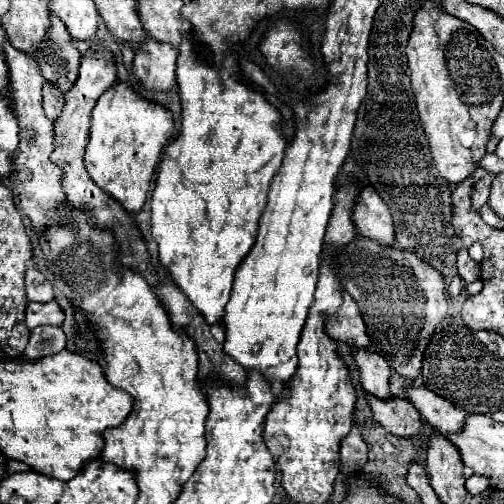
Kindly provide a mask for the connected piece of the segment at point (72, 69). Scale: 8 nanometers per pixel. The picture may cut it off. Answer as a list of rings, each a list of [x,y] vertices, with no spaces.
[[[51,16],[51,28],[47,38],[49,40],[43,40],[35,60],[39,62],[43,78],[59,84],[59,88],[65,92],[77,80],[81,54],[75,48],[65,24],[55,16]]]

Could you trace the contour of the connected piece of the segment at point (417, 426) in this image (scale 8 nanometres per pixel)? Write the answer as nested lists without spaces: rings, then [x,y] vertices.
[[[365,394],[373,418],[391,434],[395,436],[415,436],[421,432],[423,422],[419,412],[413,408],[411,402],[403,398],[375,398],[373,394]]]

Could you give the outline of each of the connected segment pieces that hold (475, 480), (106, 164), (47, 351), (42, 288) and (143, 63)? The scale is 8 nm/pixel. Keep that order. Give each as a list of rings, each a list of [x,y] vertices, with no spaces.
[[[473,474],[471,478],[467,478],[467,492],[469,494],[479,494],[479,492],[483,492],[487,486],[489,486],[489,480],[485,480],[485,476],[481,478],[481,476],[477,476],[477,474]]]
[[[119,82],[97,100],[91,112],[85,168],[93,182],[103,192],[111,194],[127,212],[139,212],[147,200],[151,176],[159,164],[159,158],[173,138],[175,126],[171,112],[163,106],[147,102],[129,86]]]
[[[37,326],[31,330],[29,344],[25,348],[31,360],[59,354],[65,348],[65,334],[59,326]]]
[[[35,268],[27,270],[27,274],[25,274],[25,292],[27,292],[27,300],[31,300],[31,302],[49,302],[49,300],[53,300],[51,282]]]
[[[147,38],[145,46],[135,54],[133,70],[141,88],[149,92],[171,92],[177,90],[175,82],[177,50],[169,44],[159,44]]]

